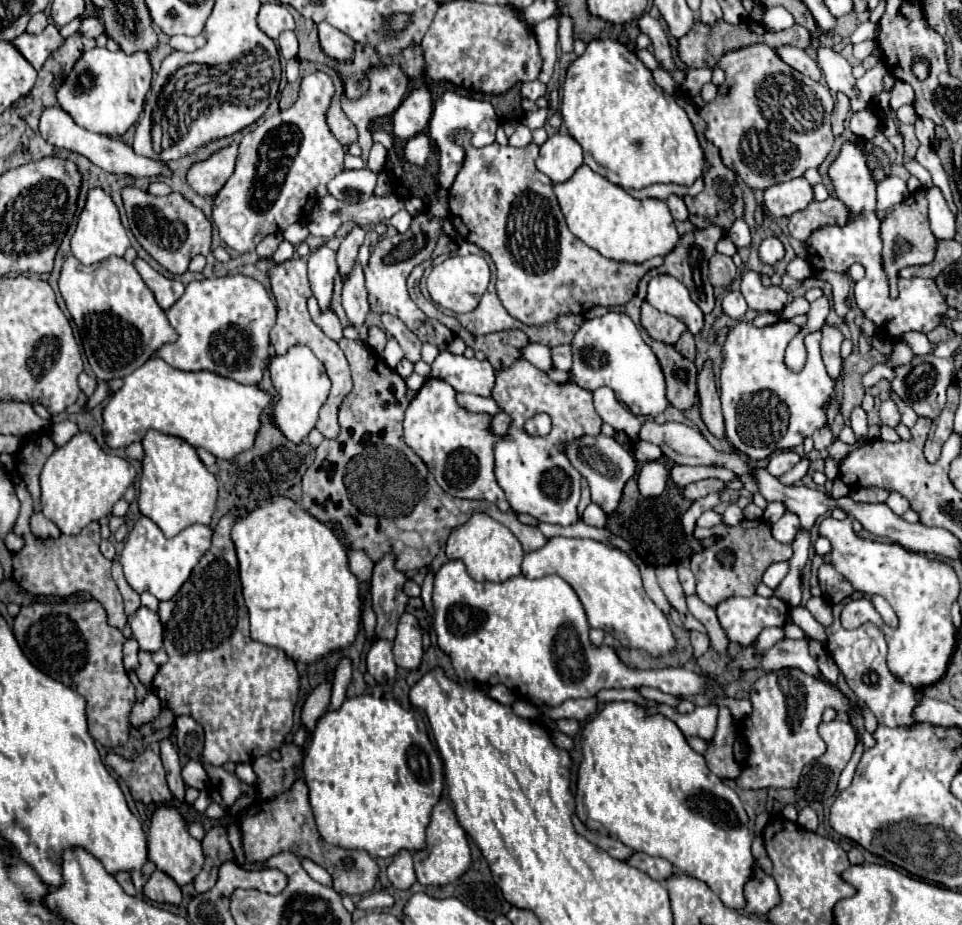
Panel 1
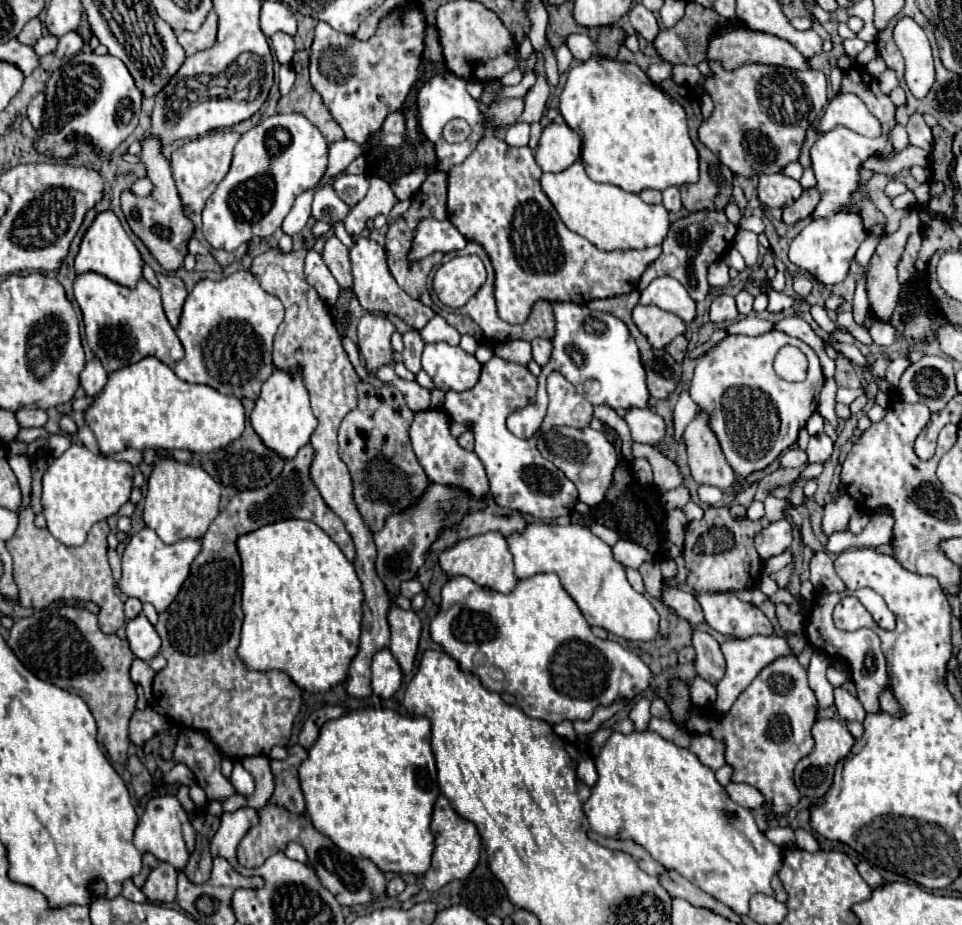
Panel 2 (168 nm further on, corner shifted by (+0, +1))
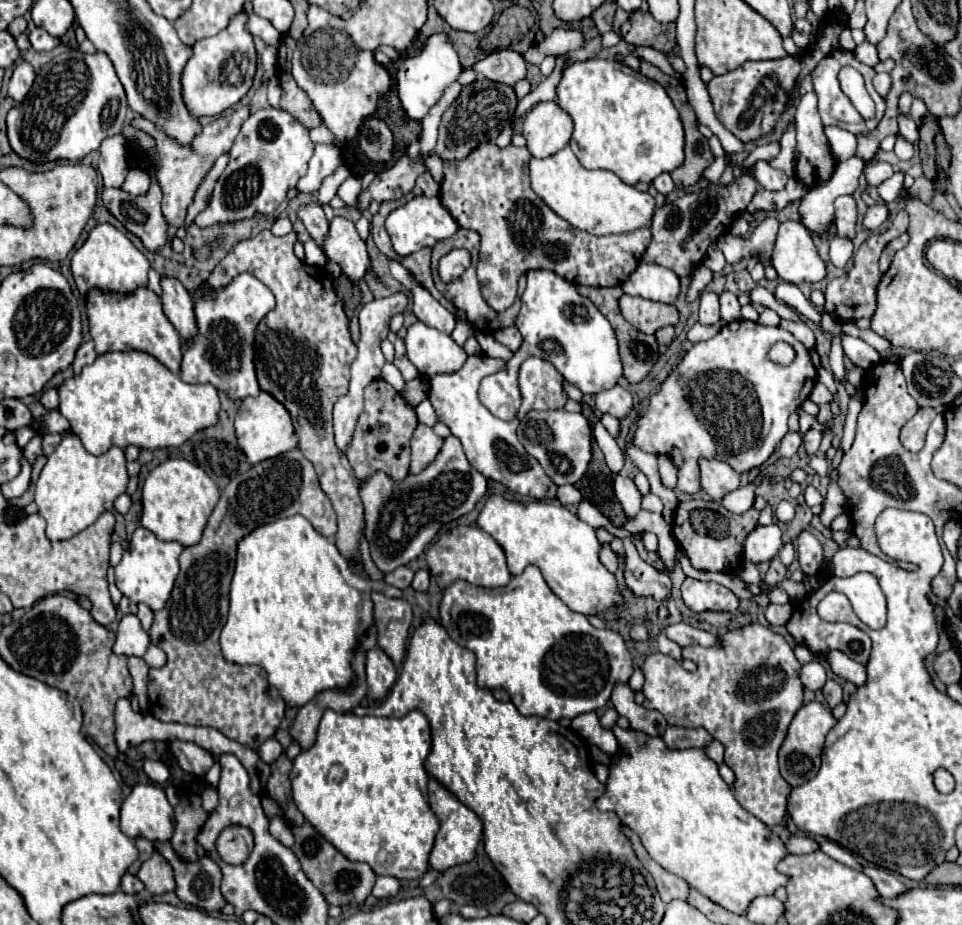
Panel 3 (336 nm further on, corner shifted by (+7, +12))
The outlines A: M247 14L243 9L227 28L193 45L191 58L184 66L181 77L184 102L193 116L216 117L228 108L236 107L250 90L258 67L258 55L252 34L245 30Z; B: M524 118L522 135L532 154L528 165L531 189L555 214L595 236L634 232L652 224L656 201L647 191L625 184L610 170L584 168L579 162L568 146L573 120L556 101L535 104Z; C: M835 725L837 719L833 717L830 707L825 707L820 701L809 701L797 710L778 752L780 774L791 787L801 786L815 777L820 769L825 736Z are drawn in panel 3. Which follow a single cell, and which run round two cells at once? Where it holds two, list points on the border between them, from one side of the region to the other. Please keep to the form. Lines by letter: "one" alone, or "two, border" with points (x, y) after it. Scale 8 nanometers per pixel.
A: one
B: two, border (567, 146), (561, 147), (546, 157), (532, 157)
C: one

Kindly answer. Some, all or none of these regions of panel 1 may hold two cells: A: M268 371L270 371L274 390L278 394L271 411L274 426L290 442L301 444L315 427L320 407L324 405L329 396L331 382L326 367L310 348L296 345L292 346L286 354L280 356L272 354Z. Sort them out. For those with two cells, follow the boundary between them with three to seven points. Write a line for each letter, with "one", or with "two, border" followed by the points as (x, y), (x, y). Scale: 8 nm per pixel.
A: one

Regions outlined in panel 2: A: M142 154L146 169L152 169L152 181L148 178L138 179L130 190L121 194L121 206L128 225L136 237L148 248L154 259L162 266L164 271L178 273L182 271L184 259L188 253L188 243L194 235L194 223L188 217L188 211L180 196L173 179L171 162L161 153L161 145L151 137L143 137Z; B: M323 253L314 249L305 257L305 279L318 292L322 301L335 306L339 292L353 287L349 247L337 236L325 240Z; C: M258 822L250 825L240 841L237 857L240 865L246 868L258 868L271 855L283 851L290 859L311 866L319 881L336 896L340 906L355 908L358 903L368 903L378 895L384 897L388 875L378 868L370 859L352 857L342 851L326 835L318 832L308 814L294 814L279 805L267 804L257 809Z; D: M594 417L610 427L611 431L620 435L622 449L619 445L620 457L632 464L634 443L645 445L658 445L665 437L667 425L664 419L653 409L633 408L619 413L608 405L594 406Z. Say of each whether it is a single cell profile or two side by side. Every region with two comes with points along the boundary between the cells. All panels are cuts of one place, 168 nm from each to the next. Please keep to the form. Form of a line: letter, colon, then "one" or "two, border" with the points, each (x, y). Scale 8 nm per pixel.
A: two, border (152, 181), (154, 187), (145, 196), (139, 196), (129, 191)
B: two, border (322, 254), (321, 259), (341, 289)
C: two, border (284, 851), (291, 842), (295, 841), (307, 854), (309, 865)
D: two, border (622, 413), (622, 418), (629, 428), (630, 436), (635, 442)

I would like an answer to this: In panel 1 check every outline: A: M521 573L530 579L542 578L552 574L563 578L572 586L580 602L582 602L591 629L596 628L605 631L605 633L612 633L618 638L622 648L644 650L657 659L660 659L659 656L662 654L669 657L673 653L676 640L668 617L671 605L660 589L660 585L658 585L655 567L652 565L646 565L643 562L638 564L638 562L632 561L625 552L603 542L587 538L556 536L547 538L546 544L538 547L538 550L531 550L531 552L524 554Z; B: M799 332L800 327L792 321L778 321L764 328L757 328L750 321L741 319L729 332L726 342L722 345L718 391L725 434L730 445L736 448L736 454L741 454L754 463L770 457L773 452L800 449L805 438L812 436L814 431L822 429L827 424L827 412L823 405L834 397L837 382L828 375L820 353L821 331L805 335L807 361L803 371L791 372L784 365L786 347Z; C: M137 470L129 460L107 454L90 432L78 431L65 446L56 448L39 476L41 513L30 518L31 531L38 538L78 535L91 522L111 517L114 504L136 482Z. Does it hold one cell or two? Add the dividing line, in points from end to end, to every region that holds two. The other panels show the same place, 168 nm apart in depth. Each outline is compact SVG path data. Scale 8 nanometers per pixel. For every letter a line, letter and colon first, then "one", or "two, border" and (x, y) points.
A: two, border (639, 564), (638, 573), (643, 590), (667, 616)
B: one
C: two, border (41, 513), (58, 528), (60, 533)

